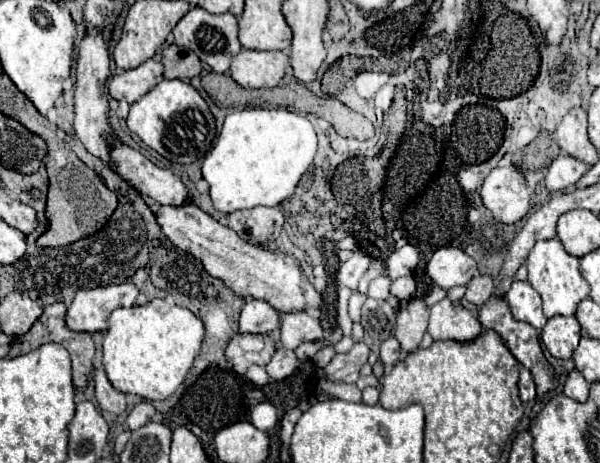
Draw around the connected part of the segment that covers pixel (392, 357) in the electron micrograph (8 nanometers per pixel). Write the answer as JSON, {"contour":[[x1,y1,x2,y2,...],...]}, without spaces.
{"contour":[[394,336,380,344,380,360,382,364,396,364,400,360,400,344]]}

